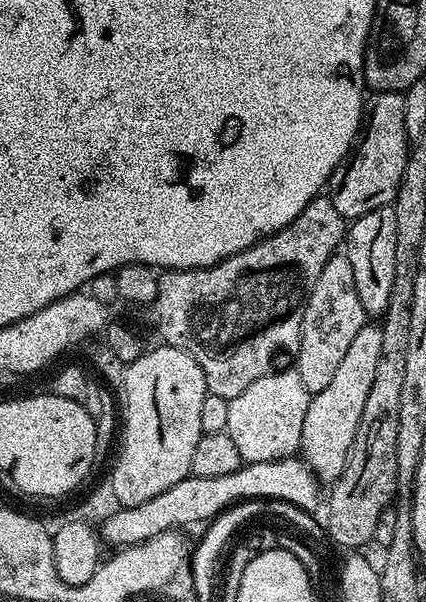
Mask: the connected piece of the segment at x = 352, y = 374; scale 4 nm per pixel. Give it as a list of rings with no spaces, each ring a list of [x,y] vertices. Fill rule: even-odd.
[[[368,322],[362,330],[358,330],[350,350],[342,357],[338,371],[326,390],[315,393],[309,399],[306,410],[306,422],[302,422],[302,438],[300,439],[299,455],[309,470],[315,474],[321,485],[331,486],[342,474],[346,466],[346,458],[350,454],[350,446],[354,442],[354,434],[358,430],[358,422],[362,419],[362,406],[366,406],[366,397],[370,394],[370,385],[374,382],[374,373],[378,366],[378,357],[382,355],[382,327]]]

